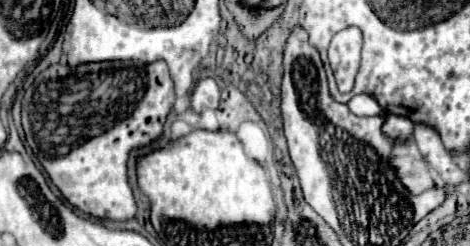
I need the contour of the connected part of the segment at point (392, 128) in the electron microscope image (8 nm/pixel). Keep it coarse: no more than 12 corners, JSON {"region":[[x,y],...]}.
{"region":[[387,114],[383,132],[403,142],[413,132],[413,122]]}

